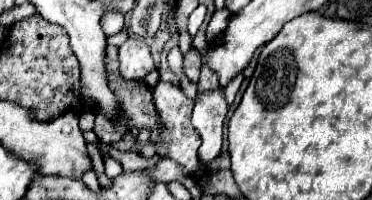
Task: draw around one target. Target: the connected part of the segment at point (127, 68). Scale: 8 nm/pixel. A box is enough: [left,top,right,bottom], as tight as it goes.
[120,39,156,79]

